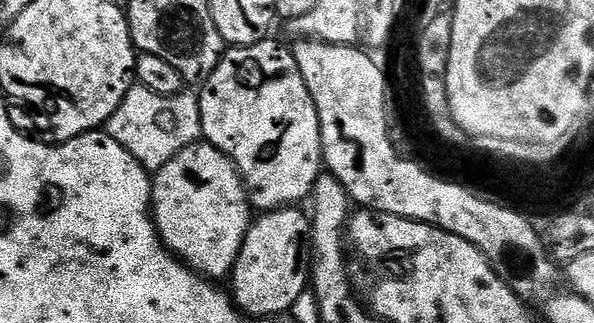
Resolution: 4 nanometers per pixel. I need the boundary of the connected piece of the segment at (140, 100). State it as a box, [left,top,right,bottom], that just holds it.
[106,84,203,172]

